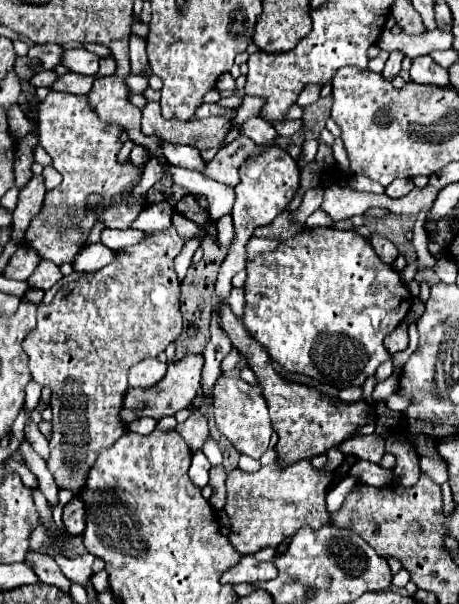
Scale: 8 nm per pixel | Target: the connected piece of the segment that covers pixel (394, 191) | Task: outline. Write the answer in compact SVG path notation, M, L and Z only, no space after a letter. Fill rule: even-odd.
M394 180L390 186L386 186L386 194L390 198L402 198L408 192L412 192L412 188L414 188L412 180Z

